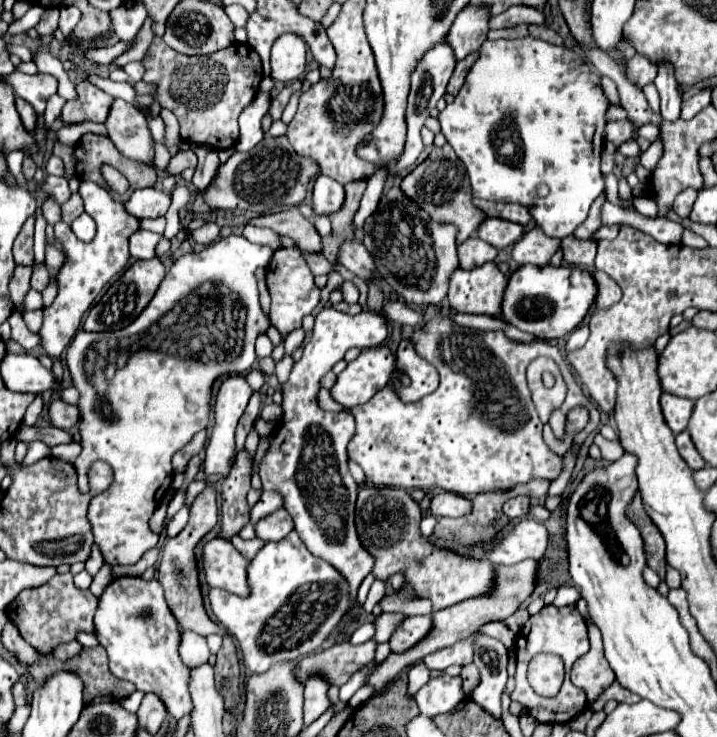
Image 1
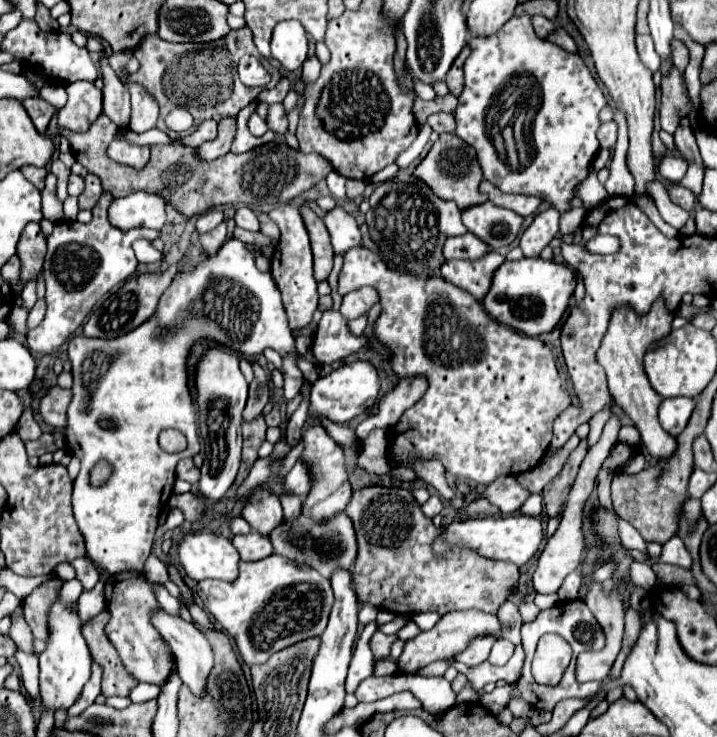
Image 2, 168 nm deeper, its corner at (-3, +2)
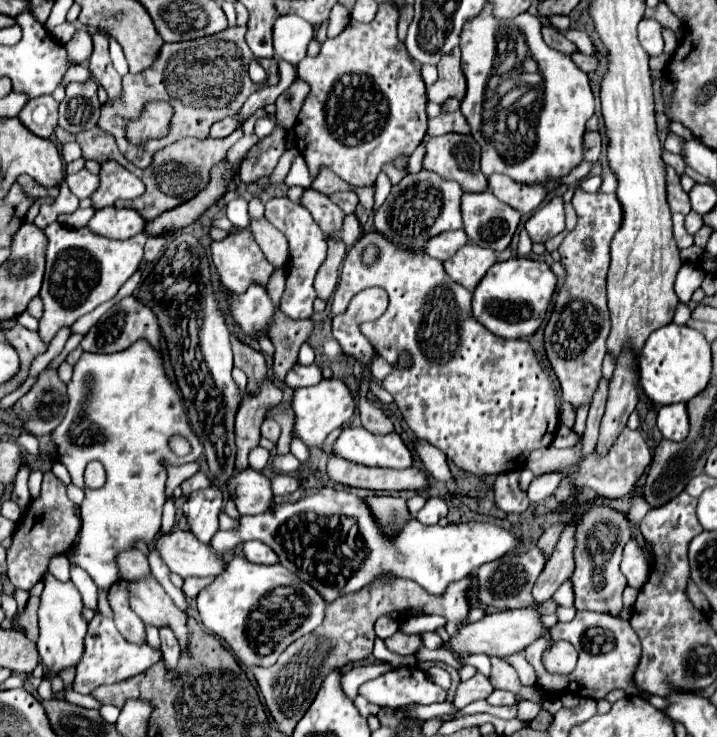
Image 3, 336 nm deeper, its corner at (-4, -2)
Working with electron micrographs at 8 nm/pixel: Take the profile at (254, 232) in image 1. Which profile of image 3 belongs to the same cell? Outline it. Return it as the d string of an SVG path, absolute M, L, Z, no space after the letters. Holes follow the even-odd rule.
M234 198L228 206L226 206L226 214L228 214L228 220L238 226L240 230L248 228L250 224L250 216L248 216L248 202L244 198Z

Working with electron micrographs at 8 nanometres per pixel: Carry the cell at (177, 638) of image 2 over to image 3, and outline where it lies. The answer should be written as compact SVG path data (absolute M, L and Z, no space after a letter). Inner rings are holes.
M154 576L146 580L130 582L130 606L142 618L144 624L152 624L158 630L168 624L172 632L176 632L176 640L180 640L180 650L186 652L190 644L188 632L188 616L168 598L164 588L156 582Z

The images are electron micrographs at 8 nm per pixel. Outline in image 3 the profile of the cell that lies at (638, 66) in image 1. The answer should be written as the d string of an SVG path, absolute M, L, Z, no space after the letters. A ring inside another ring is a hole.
M640 20L638 24L638 40L642 48L650 56L658 56L664 50L664 40L662 40L662 26L656 20Z

